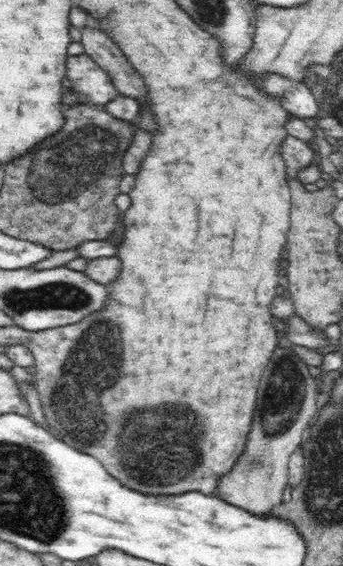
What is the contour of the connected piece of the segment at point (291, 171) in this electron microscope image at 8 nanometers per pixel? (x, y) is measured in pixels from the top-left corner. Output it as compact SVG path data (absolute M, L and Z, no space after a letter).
M291 135L281 142L279 151L286 163L287 176L291 179L296 179L302 168L317 163L315 147Z

